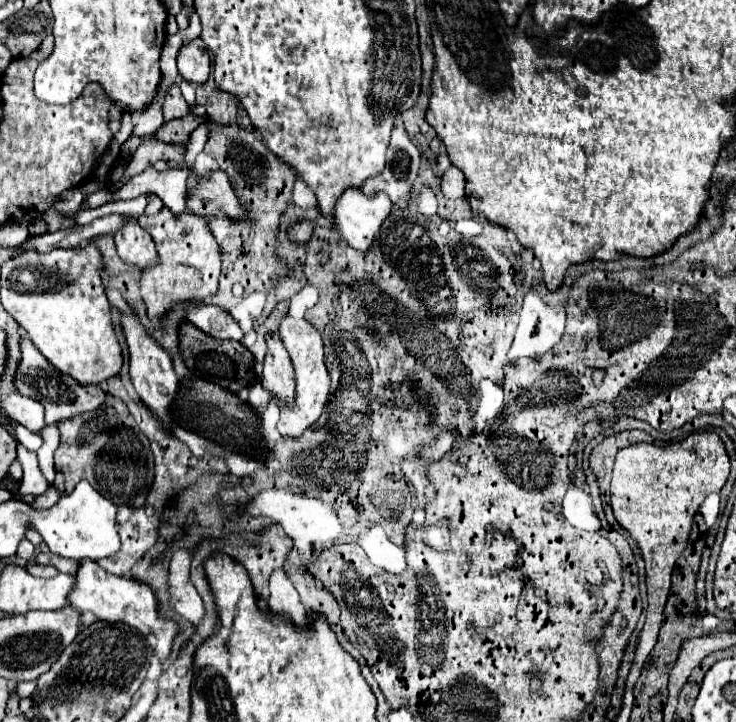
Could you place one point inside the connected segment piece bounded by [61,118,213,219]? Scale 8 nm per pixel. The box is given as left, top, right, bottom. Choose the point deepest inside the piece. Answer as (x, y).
(170, 186)

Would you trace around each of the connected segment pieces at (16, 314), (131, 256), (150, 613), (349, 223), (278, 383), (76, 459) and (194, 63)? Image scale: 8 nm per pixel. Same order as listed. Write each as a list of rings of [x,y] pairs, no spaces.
[[[87,244],[81,250],[53,250],[47,254],[25,252],[19,258],[7,260],[1,266],[1,302],[5,310],[21,324],[37,350],[63,374],[69,374],[79,384],[101,384],[119,374],[123,356],[113,332],[111,306],[105,296],[101,252]]]
[[[127,214],[125,224],[113,234],[119,256],[137,268],[147,268],[157,264],[157,250],[149,232],[139,224],[139,216]]]
[[[79,560],[79,568],[73,574],[75,578],[75,590],[69,592],[69,604],[77,608],[79,612],[93,612],[97,620],[105,622],[125,622],[131,628],[139,628],[143,634],[155,634],[159,646],[155,648],[157,658],[165,660],[171,652],[171,640],[179,632],[177,624],[167,620],[161,610],[157,608],[157,598],[149,584],[143,584],[141,580],[115,576],[105,572],[97,562],[93,560]]]
[[[349,188],[341,194],[333,208],[333,226],[343,240],[355,250],[369,250],[375,232],[393,210],[393,202],[385,192],[367,196],[361,188]]]
[[[269,332],[265,336],[265,342],[267,342],[267,356],[265,356],[261,382],[277,400],[291,402],[295,394],[295,382],[293,382],[295,376],[285,344],[281,336],[275,332]]]
[[[109,396],[105,400],[105,404],[101,404],[101,408],[97,408],[93,412],[85,412],[81,416],[73,416],[69,420],[59,420],[57,426],[61,432],[61,442],[59,442],[59,448],[55,450],[55,470],[65,476],[67,494],[73,492],[77,482],[87,480],[97,492],[101,492],[101,496],[105,496],[115,506],[137,508],[145,502],[147,492],[153,484],[153,454],[151,454],[147,436],[139,430],[137,422],[129,414],[123,400]]]
[[[201,38],[189,40],[177,54],[177,68],[183,78],[195,84],[203,84],[209,78],[209,54]]]

